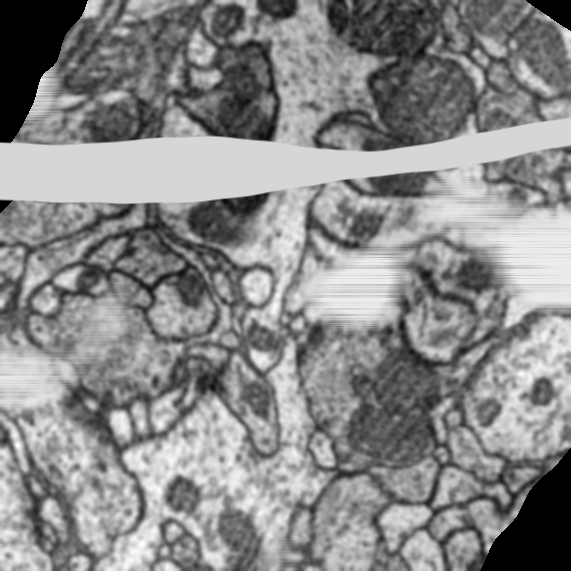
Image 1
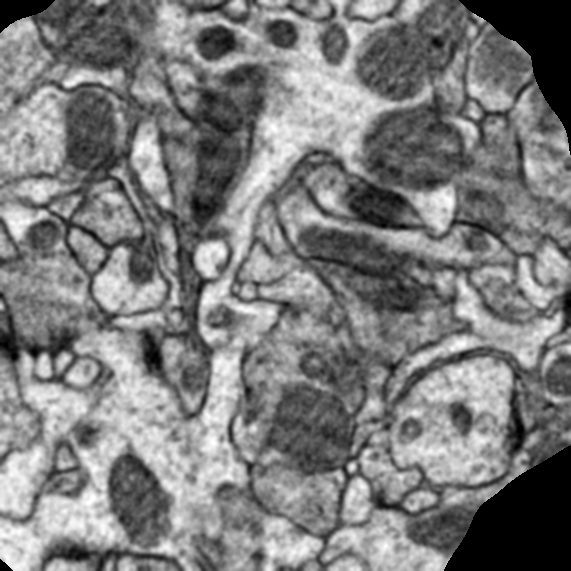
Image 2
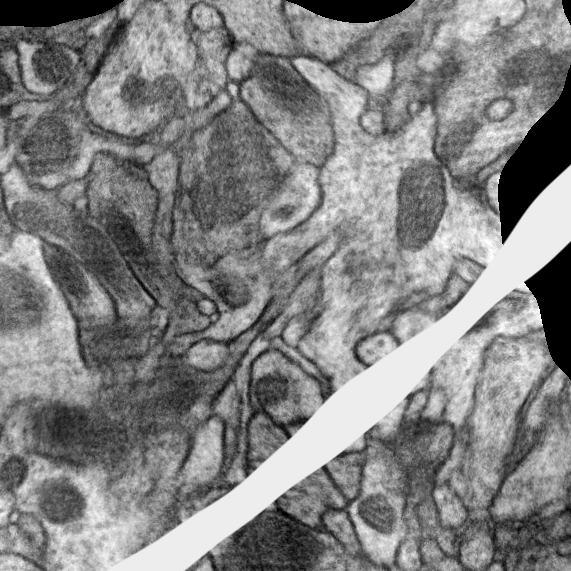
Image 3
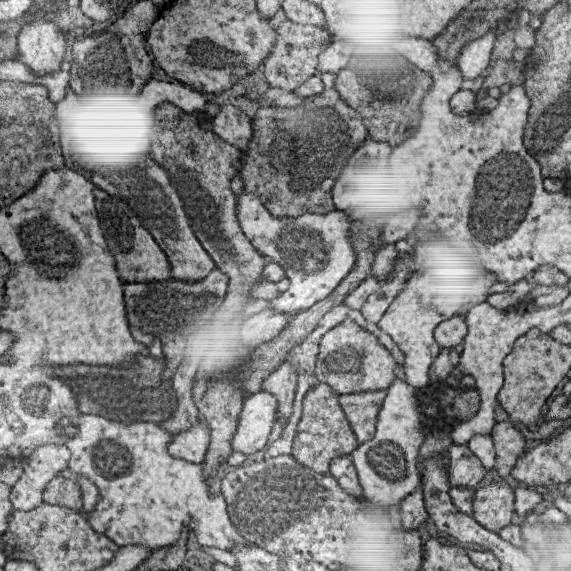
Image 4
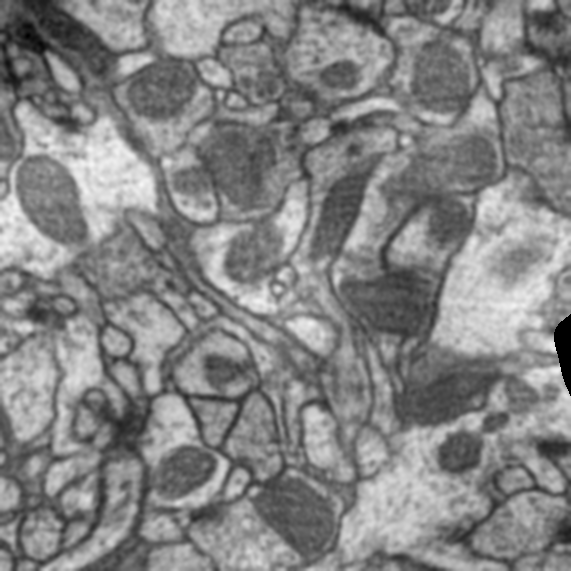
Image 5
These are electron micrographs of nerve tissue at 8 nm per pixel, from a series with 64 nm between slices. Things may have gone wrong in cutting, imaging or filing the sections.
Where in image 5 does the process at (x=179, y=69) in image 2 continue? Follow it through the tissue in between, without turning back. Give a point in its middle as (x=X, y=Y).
(x=369, y=452)

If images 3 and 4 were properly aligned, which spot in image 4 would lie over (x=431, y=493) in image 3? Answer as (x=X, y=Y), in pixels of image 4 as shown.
(x=448, y=448)

